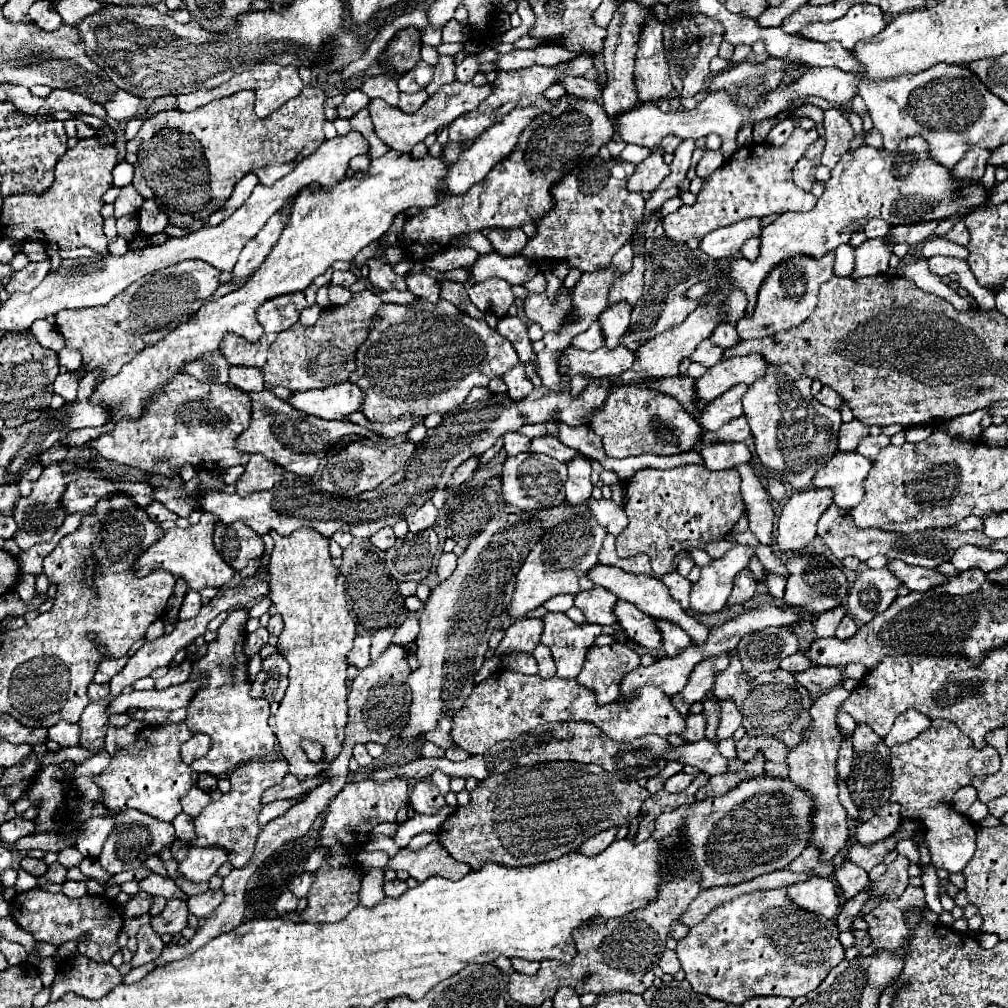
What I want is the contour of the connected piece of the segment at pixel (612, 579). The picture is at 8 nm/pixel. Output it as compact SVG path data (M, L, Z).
M597 563L597 565L587 573L587 577L593 581L593 585L599 585L599 587L609 589L609 591L615 593L619 599L633 603L637 609L641 609L641 611L647 613L649 617L667 619L667 621L671 621L671 623L675 623L675 625L679 625L679 627L683 627L683 631L685 631L695 643L705 643L705 639L707 639L707 635L709 635L709 631L711 631L707 625L703 625L701 621L697 621L695 615L689 615L689 613L681 607L681 603L679 603L677 599L671 597L669 589L663 585L663 581L655 579L655 577L649 575L649 573L629 573L629 571L621 569L621 567Z

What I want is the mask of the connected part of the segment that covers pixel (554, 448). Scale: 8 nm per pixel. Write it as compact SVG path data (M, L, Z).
M551 435L535 437L535 439L531 441L531 451L533 451L533 453L545 453L545 455L557 459L557 461L563 461L563 463L575 459L575 455L581 455L577 449L571 449L571 447L563 445L557 437L553 439Z

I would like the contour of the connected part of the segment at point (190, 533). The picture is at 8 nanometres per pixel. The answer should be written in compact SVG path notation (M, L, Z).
M201 509L201 521L197 525L189 525L187 529L169 529L157 543L153 543L141 557L137 567L137 573L141 577L149 575L155 569L165 569L175 577L183 577L187 585L195 591L201 591L205 587L223 587L227 585L235 571L231 565L223 561L223 557L213 547L213 525L217 523L217 517L209 511Z

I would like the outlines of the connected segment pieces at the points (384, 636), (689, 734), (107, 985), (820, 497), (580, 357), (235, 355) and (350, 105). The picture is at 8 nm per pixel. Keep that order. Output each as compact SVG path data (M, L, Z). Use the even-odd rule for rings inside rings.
M385 627L385 629L379 629L375 635L373 635L373 645L371 645L371 661L375 661L383 651L385 647L391 645L391 639L393 639L393 633L395 633L395 627Z
M687 715L685 717L685 731L683 735L679 735L683 741L691 743L691 741L697 741L697 739L703 739L705 737L705 715Z
M77 955L59 967L51 985L51 1001L57 1001L69 991L87 999L101 999L121 979L121 973L111 963L85 963L85 957Z
M805 489L791 495L777 519L775 551L791 555L803 551L817 535L817 521L831 505L829 489Z
M619 345L617 349L601 347L597 351L575 351L567 347L559 359L559 373L577 375L585 373L589 377L619 377L623 371L635 365L635 351Z
M275 333L263 335L257 343L249 343L243 337L227 335L221 343L221 353L227 357L229 365L247 365L247 367L263 367L267 359L267 349L271 341L275 339Z
M353 89L345 95L343 103L337 107L339 117L353 117L355 113L359 113L361 109L367 109L371 103L371 99L367 99L367 95L363 95L363 91Z

